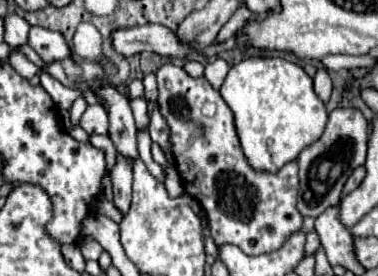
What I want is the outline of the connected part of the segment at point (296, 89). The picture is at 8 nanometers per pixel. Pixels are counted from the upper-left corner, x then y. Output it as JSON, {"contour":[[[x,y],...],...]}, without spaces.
{"contour":[[[251,57],[231,67],[221,97],[235,117],[241,149],[255,171],[277,173],[283,165],[295,161],[299,153],[321,139],[327,123],[325,103],[315,95],[311,77],[281,57]]]}

